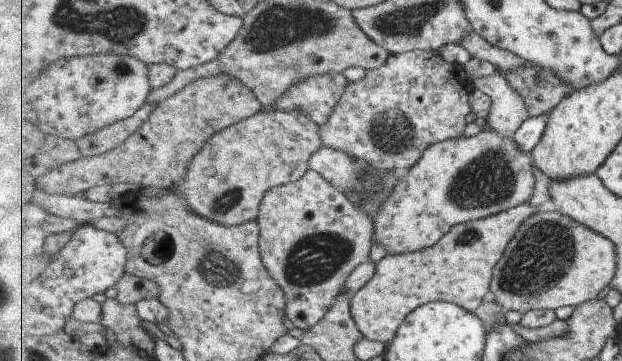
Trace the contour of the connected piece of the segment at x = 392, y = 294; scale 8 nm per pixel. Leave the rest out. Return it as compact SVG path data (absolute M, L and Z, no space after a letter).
M527 201L487 218L455 225L433 248L427 247L427 250L404 255L385 255L376 264L375 276L350 300L353 318L363 336L369 340L390 345L394 342L399 327L409 318L413 310L417 310L419 306L423 306L427 302L441 300L458 304L472 313L477 311L485 299L491 296L490 290L495 267L506 254L507 247L522 228L522 224L539 213L537 207L531 206Z

